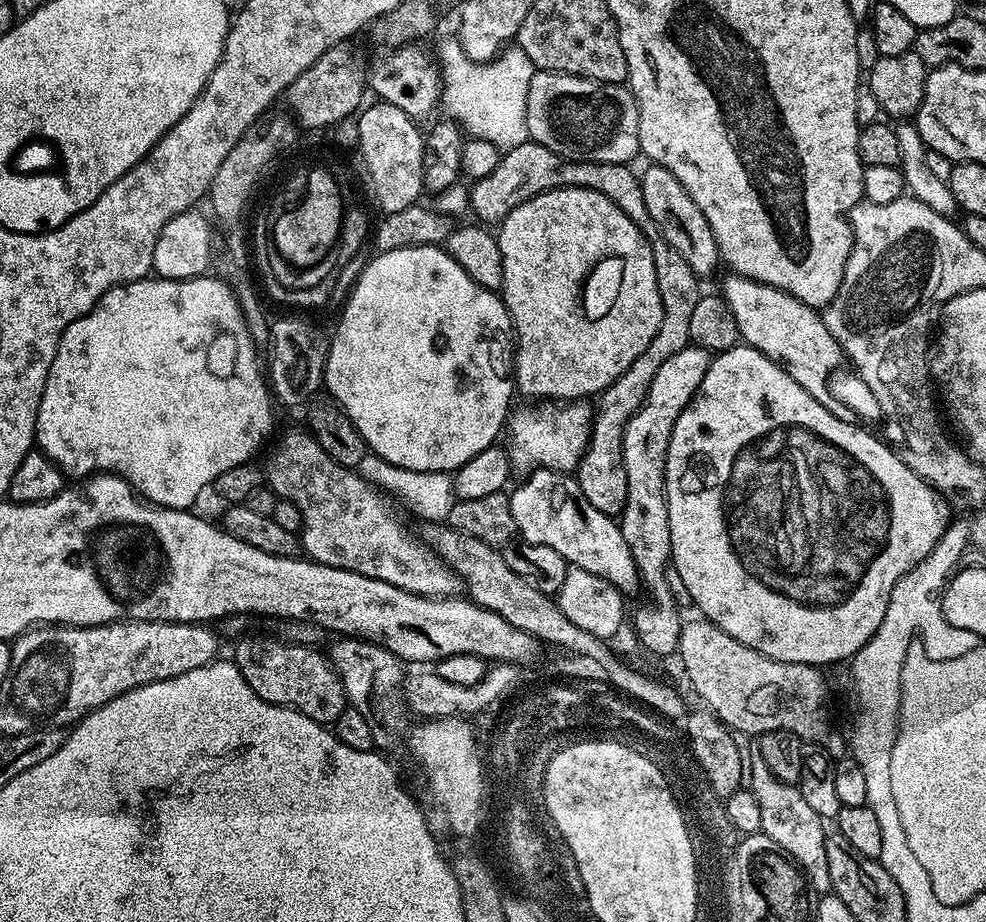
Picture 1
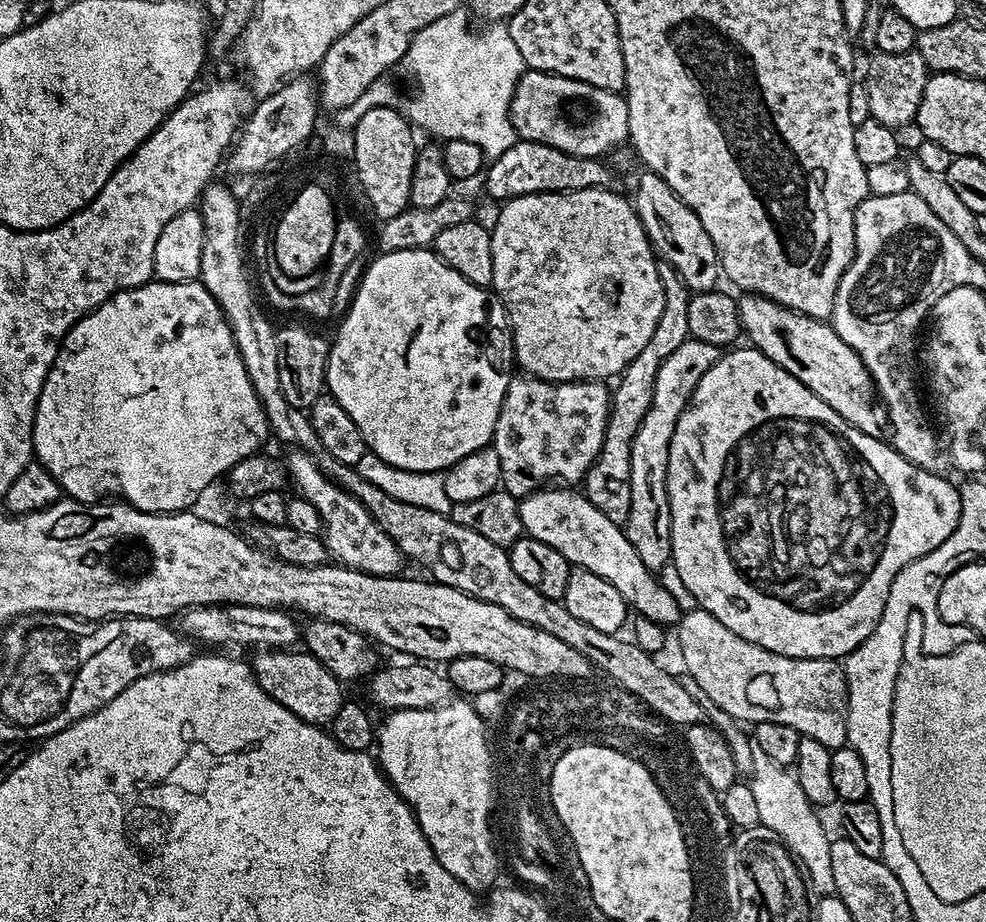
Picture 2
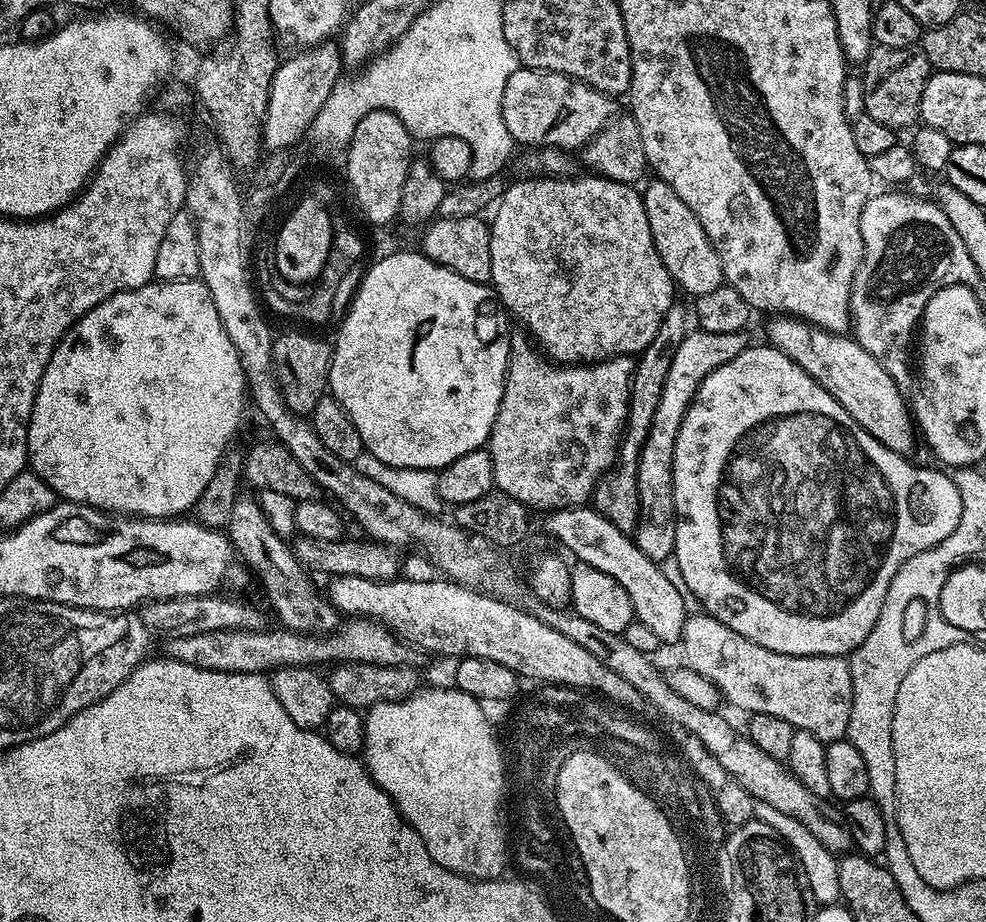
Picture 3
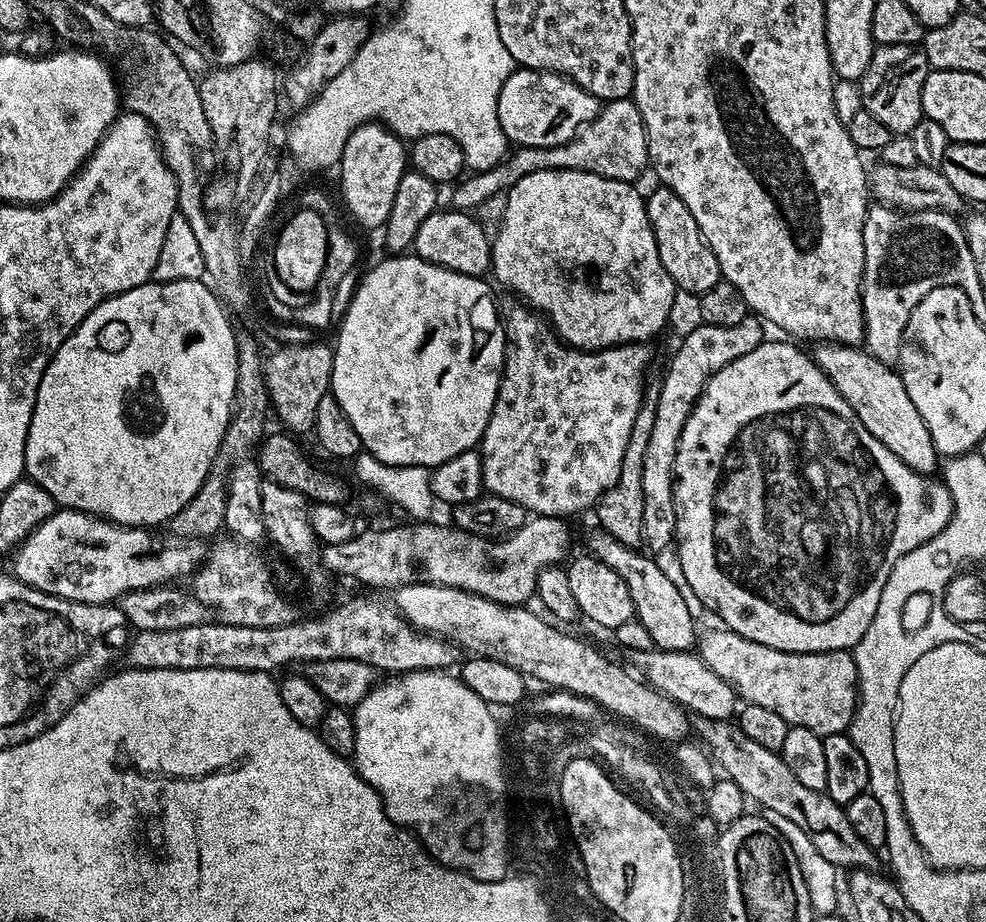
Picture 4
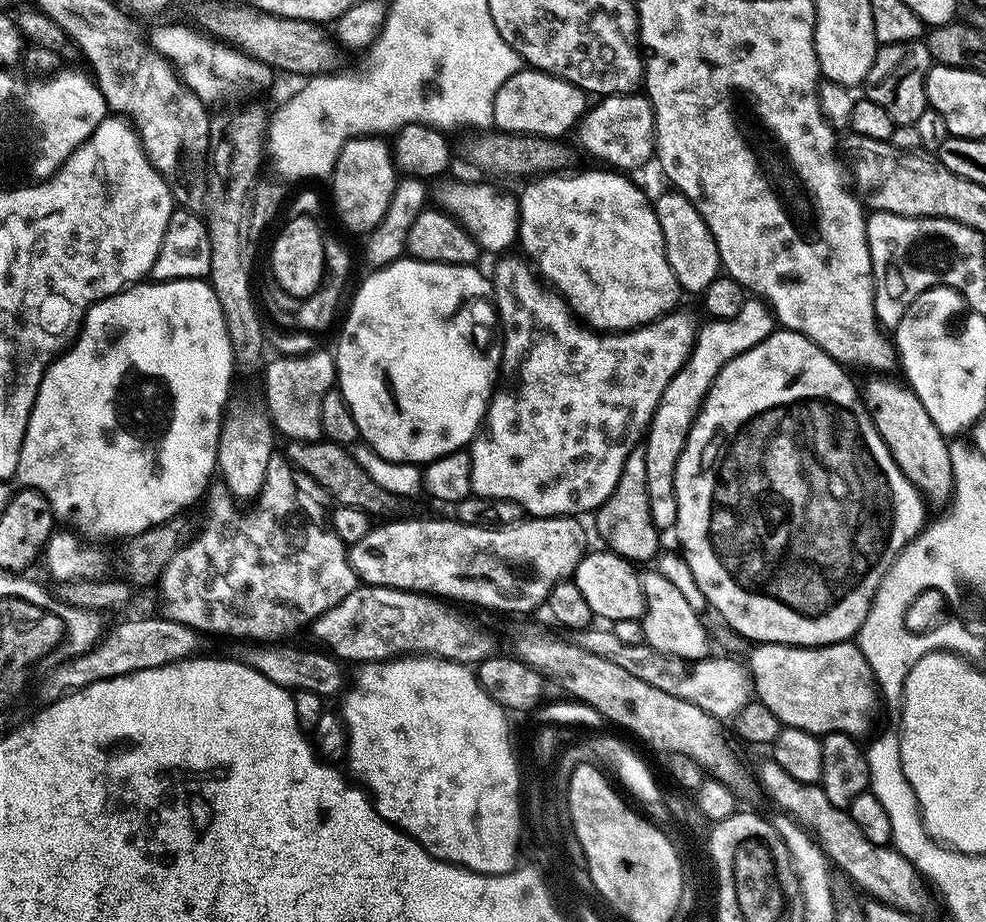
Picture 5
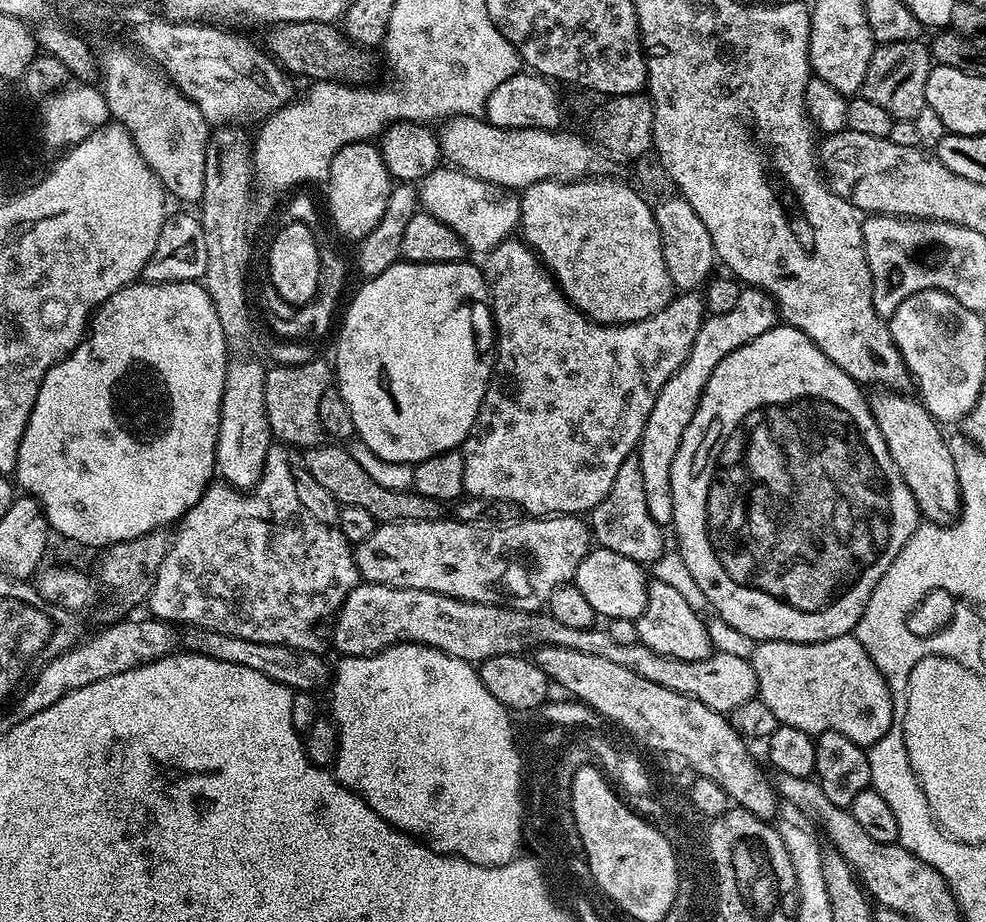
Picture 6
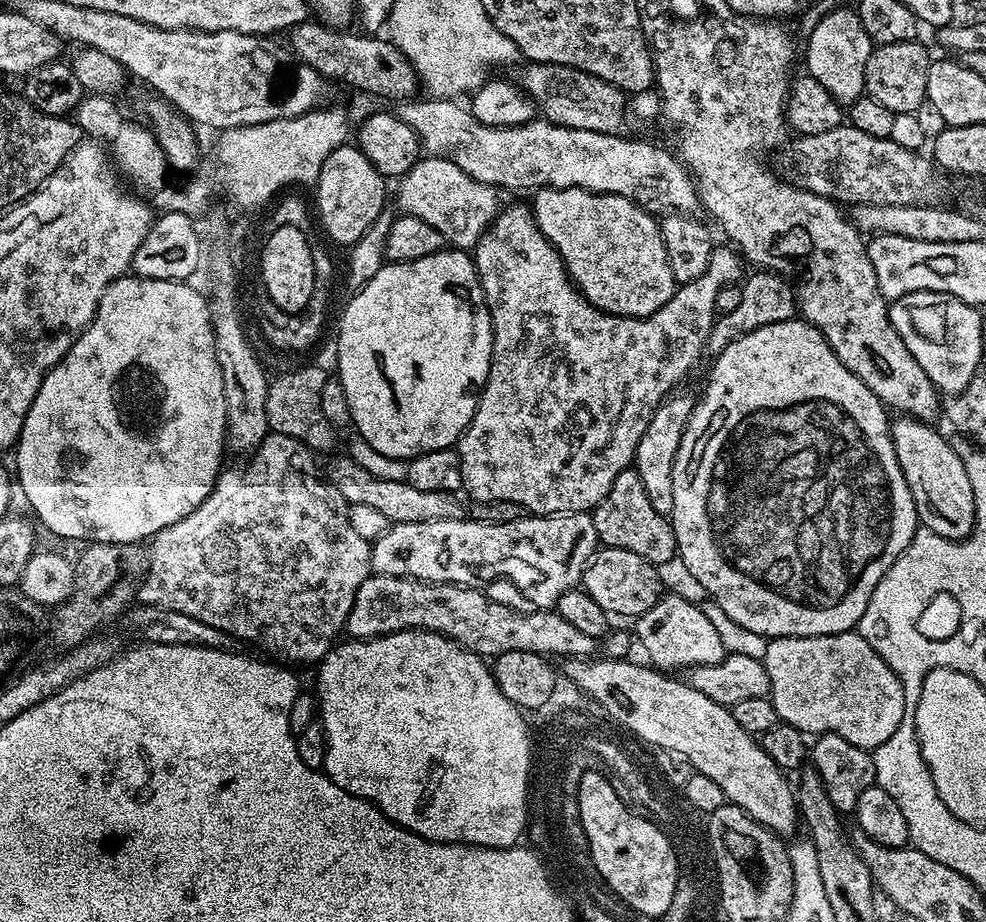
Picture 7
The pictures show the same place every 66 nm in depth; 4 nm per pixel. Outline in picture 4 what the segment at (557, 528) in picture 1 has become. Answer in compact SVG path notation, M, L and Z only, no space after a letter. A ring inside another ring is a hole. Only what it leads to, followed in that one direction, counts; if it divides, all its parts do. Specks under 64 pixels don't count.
M596 530L589 538L588 544L592 547L589 548L591 555L610 566L610 570L614 570L614 574L618 574L618 578L626 582L626 590L630 590L630 598L634 602L635 619L639 620L647 634L650 634L657 649L687 652L697 643L698 621L690 616L685 599L678 592L678 588L662 574L651 555L622 546L618 538L610 538L610 534L602 530Z

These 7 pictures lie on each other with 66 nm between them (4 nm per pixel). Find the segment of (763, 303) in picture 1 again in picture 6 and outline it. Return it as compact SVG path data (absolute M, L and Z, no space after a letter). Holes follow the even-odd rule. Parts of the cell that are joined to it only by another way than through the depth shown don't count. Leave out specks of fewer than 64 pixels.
M876 390L870 396L870 411L876 416L878 422L877 432L882 434L884 448L890 450L892 464L898 466L898 474L902 474L908 487L908 495L914 498L917 513L929 524L955 524L960 516L960 483L958 482L958 470L954 470L954 458L950 458L950 450L945 433L941 425L929 414L927 408L919 399L911 395L893 392L891 390Z

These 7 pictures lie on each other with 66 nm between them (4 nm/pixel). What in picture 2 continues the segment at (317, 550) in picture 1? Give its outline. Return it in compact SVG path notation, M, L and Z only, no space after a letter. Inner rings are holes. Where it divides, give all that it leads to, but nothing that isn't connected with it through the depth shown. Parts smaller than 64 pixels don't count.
M292 450L287 453L286 467L288 479L291 487L296 487L295 491L306 502L318 510L322 518L324 527L322 529L322 539L324 547L328 549L329 557L337 565L345 568L357 568L360 572L365 572L371 576L394 576L401 571L400 567L406 564L406 557L394 546L394 542L374 522L374 518L358 502L358 498L350 495L345 488L340 488L333 482L326 473L316 465L312 457L307 456L299 450Z

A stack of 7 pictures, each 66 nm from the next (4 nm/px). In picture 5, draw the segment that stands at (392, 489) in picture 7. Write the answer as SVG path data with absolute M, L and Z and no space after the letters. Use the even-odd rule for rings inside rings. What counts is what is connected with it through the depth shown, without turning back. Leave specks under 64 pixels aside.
M289 440L286 447L286 459L297 473L309 476L317 489L325 488L336 499L339 506L354 506L368 513L372 518L396 518L408 508L409 501L398 494L390 494L390 490L382 490L366 470L356 460L355 455L343 444L331 444L329 440Z

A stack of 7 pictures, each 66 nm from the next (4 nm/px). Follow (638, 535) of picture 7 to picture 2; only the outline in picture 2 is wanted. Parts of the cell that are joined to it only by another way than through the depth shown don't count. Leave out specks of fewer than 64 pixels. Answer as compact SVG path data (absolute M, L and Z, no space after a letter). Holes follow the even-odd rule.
M658 263L658 274L664 287L664 305L662 306L662 318L658 318L658 326L654 326L654 335L650 342L642 349L638 358L630 362L615 381L612 393L612 409L606 422L606 438L602 442L602 450L590 466L590 470L584 475L582 491L587 500L610 522L623 525L630 518L630 450L634 442L634 434L638 434L638 426L642 418L646 418L646 410L650 410L650 402L654 402L654 378L658 378L658 370L662 370L662 362L682 346L690 337L690 293L679 273L671 264Z

